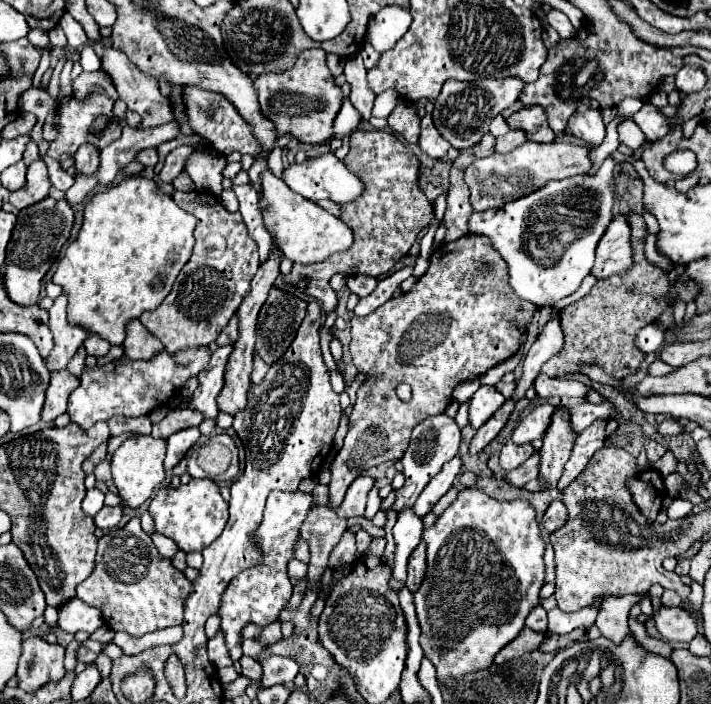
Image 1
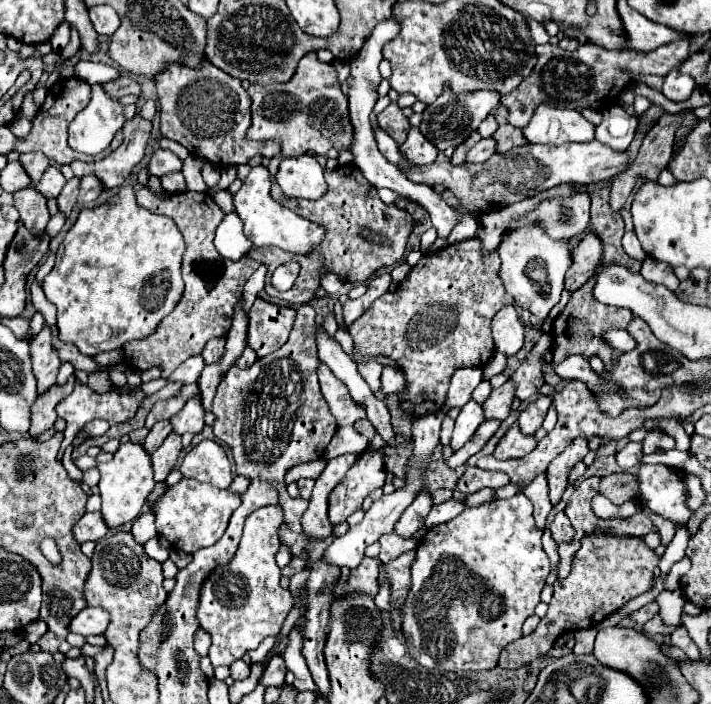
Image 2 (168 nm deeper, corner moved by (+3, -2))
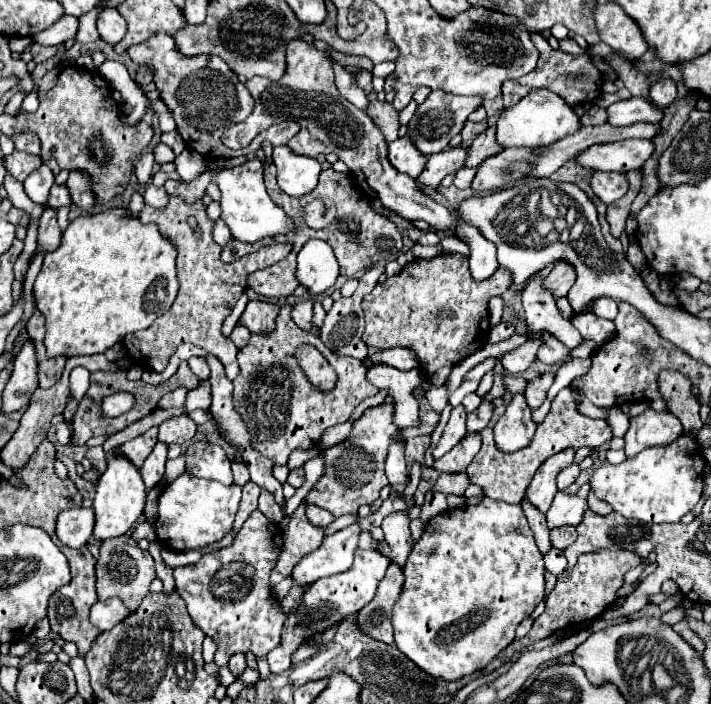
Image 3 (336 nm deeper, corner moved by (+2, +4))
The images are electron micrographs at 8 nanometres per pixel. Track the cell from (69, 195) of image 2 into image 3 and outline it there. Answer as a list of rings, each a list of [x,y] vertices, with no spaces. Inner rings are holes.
[[[55,209],[43,211],[39,217],[39,229],[37,229],[37,253],[51,253],[61,243],[61,229],[57,225]]]

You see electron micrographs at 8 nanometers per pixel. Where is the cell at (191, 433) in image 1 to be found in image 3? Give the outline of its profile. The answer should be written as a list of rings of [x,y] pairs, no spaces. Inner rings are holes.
[[[157,443],[155,449],[151,451],[151,455],[145,459],[145,463],[139,469],[141,479],[147,489],[153,489],[163,479],[165,463],[167,463],[167,447],[165,447],[165,443]]]

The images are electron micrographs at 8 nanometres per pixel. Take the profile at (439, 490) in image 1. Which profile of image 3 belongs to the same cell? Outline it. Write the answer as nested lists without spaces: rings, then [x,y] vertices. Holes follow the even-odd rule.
[[[391,513],[389,517],[385,517],[381,529],[385,531],[385,541],[391,547],[391,555],[389,555],[391,563],[395,563],[403,569],[405,561],[409,557],[409,551],[413,547],[407,513]]]

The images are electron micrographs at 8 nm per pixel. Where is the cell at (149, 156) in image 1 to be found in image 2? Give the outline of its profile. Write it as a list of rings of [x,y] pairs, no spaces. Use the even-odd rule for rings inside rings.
[[[158,149],[148,161],[148,171],[152,175],[158,175],[158,177],[180,171],[180,169],[182,169],[182,161],[176,155],[172,155],[170,151],[164,151],[164,149]]]

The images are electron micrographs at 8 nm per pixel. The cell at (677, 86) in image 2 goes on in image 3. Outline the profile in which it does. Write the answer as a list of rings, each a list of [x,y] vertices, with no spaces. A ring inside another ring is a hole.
[[[663,79],[663,81],[655,83],[649,89],[649,95],[651,95],[651,103],[653,105],[667,107],[677,99],[677,87],[675,87],[675,83],[671,79]]]

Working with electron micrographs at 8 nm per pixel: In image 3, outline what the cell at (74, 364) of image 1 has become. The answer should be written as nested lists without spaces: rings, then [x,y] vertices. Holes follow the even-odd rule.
[[[31,339],[36,349],[37,377],[39,377],[39,387],[41,389],[49,389],[51,385],[55,385],[61,377],[65,359],[47,359],[46,348],[43,342]]]

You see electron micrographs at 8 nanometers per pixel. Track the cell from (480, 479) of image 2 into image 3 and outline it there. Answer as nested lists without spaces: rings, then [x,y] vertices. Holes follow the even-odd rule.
[[[459,473],[459,475],[439,475],[439,479],[433,483],[431,491],[443,493],[443,495],[463,495],[467,485],[469,485],[469,479],[463,473]]]

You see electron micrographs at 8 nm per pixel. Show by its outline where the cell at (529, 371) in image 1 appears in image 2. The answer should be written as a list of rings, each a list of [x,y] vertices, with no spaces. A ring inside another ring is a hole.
[[[508,379],[502,387],[494,389],[492,395],[484,401],[486,419],[506,419],[510,415],[512,401],[516,397],[516,383]]]

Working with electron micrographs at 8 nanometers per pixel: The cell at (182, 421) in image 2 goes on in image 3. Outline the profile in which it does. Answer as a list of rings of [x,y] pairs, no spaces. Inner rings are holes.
[[[181,415],[181,417],[173,417],[165,423],[159,425],[159,435],[157,435],[157,441],[161,443],[185,443],[189,439],[193,439],[195,435],[195,429],[197,425],[187,417],[187,415]]]

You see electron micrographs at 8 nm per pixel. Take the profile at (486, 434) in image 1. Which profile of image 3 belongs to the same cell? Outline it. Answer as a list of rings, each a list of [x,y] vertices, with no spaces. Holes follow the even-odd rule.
[[[467,435],[465,439],[461,439],[461,443],[457,443],[457,447],[453,447],[449,453],[445,453],[441,459],[437,459],[433,463],[433,469],[439,473],[459,473],[465,471],[465,467],[471,463],[473,455],[479,451],[481,447],[481,435]]]

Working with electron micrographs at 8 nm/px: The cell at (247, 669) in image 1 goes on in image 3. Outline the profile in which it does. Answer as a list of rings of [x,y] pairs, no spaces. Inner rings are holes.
[[[235,653],[235,655],[229,659],[229,665],[227,665],[227,667],[229,667],[229,671],[231,671],[235,677],[241,675],[241,673],[245,671],[245,667],[247,667],[247,665],[245,665],[245,655],[243,655],[243,653]]]

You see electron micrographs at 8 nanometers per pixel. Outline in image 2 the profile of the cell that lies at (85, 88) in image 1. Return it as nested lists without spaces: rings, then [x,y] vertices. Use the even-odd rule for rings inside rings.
[[[122,75],[116,81],[102,83],[102,89],[106,89],[114,99],[118,99],[122,95],[140,95],[140,85],[130,75]]]

